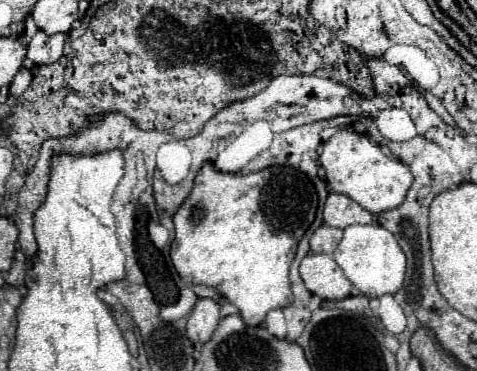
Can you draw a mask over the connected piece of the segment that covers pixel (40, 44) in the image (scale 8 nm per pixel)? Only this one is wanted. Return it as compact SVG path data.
M38 30L28 44L26 58L36 66L54 64L62 56L62 48L64 48L64 34L48 36L42 30Z

